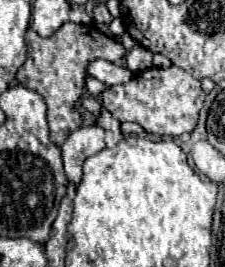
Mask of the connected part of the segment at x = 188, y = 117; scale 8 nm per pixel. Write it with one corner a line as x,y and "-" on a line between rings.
180,67
168,69
146,69
136,73
124,85
112,85
102,93
102,107
110,111
114,119
120,123
134,121
142,125
152,135
180,137
182,133
190,133
198,123
198,113
202,109
206,93
200,87
200,81

